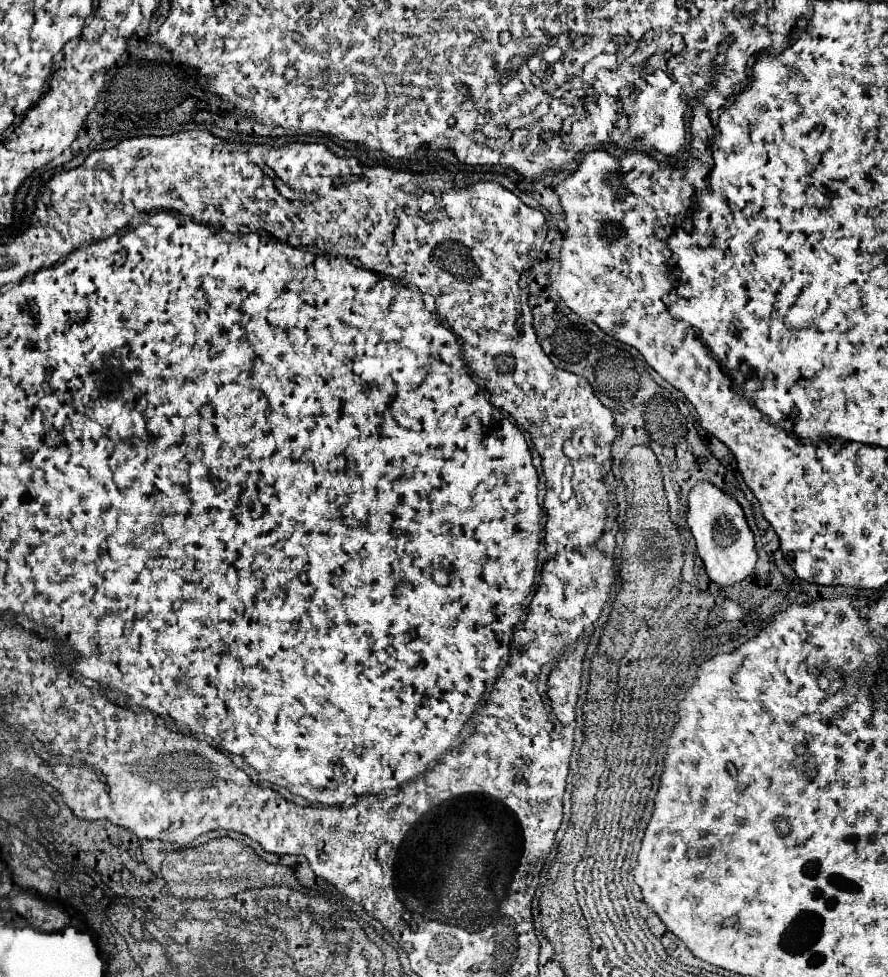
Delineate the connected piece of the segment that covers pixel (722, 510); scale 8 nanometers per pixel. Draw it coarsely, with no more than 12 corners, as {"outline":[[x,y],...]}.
{"outline":[[709,481],[689,493],[687,523],[709,579],[755,573],[741,505]]}

